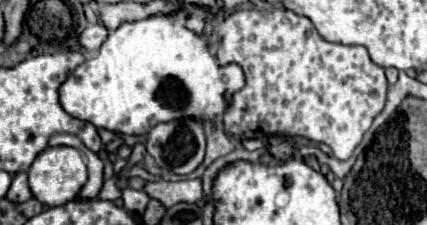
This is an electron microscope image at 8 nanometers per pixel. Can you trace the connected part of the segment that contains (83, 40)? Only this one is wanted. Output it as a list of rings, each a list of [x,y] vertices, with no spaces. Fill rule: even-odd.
[[[100,23],[88,25],[80,35],[80,45],[86,51],[96,51],[106,41],[106,35],[108,35],[108,29],[104,25],[100,25]]]

